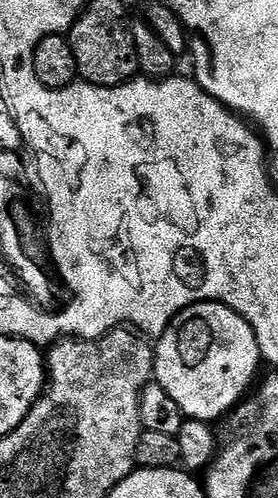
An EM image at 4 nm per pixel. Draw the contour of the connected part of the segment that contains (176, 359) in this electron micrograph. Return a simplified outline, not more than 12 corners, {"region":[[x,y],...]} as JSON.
{"region":[[221,301],[182,310],[155,342],[155,384],[209,423],[262,366]]}

